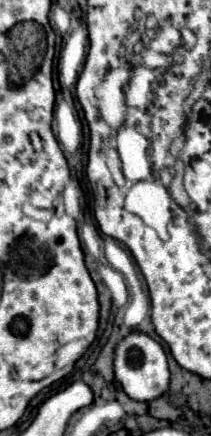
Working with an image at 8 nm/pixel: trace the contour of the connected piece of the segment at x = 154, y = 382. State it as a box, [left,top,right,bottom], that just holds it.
[114,333,170,401]

